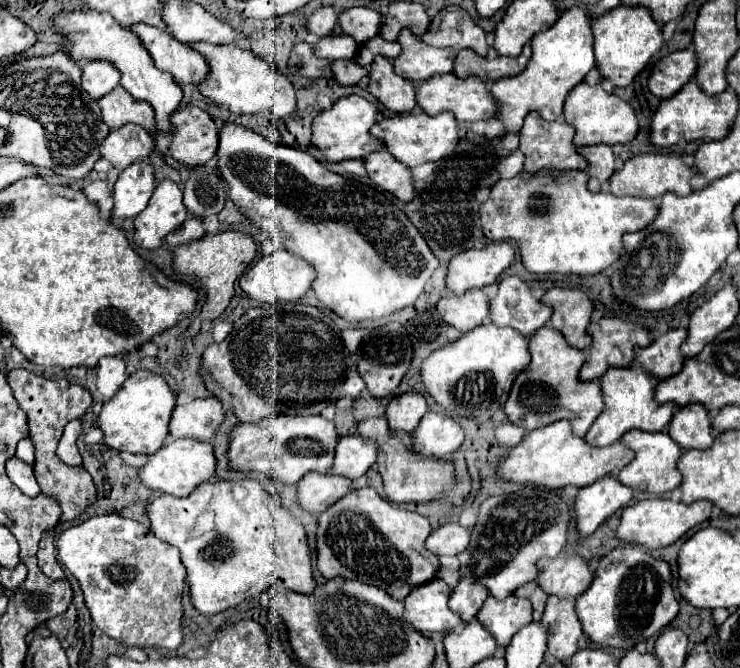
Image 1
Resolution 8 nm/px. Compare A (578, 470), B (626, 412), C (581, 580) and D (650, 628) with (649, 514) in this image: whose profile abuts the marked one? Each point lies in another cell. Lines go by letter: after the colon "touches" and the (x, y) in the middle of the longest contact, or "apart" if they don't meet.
A: apart
B: apart
C: apart
D: touches (637, 545)

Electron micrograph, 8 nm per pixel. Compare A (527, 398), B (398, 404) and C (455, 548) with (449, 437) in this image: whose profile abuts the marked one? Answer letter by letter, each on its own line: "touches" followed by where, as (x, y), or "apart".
A: apart
B: touches (419, 421)
C: apart

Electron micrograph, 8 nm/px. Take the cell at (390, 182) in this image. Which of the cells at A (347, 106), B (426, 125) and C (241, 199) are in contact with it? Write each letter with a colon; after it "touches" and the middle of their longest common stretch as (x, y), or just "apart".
A: touches (372, 151)
B: touches (395, 158)
C: touches (384, 192)

